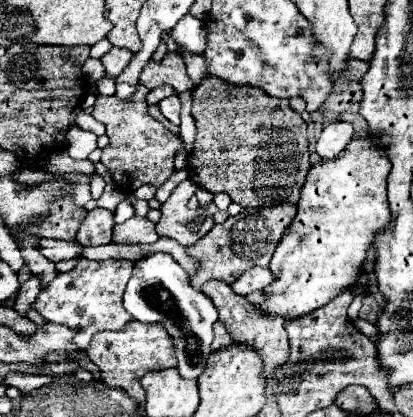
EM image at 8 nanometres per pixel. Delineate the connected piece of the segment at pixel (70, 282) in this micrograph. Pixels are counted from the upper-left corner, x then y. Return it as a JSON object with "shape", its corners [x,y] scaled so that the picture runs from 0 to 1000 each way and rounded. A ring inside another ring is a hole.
{"shape":[[[191,624],[191,633],[157,657],[143,657],[128,681],[109,695],[99,695],[85,715],[80,739],[109,763],[109,767],[138,767],[138,777],[191,787],[182,830],[191,839],[206,839],[220,825],[220,811],[230,796],[245,791],[298,791],[322,763],[298,739],[298,700],[308,686],[308,671],[317,667],[322,633],[308,624]]]}

